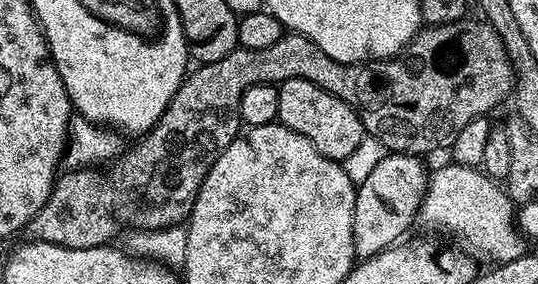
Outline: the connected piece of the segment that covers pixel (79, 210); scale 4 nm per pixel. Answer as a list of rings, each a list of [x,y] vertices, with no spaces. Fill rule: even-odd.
[[[470,20],[450,22],[444,26],[424,25],[419,33],[416,34],[415,39],[404,50],[398,51],[391,58],[382,58],[379,62],[338,62],[337,60],[333,60],[333,56],[325,56],[325,52],[321,52],[321,48],[317,48],[317,44],[313,44],[313,40],[309,40],[305,36],[294,32],[284,33],[283,38],[277,40],[277,44],[272,44],[269,48],[245,48],[244,46],[239,46],[233,52],[229,52],[229,56],[221,56],[221,60],[213,60],[212,62],[196,65],[177,88],[177,92],[173,96],[169,108],[161,116],[159,123],[148,133],[142,135],[136,141],[139,143],[132,150],[127,152],[125,150],[118,157],[118,160],[110,167],[110,169],[112,168],[111,174],[106,174],[103,171],[106,169],[103,168],[75,168],[68,171],[67,173],[69,174],[66,174],[66,172],[60,173],[55,186],[51,190],[49,200],[45,200],[41,212],[37,212],[37,216],[33,216],[33,220],[29,220],[29,224],[25,227],[26,237],[33,242],[48,242],[49,244],[57,244],[58,246],[64,246],[72,250],[73,248],[93,248],[94,246],[108,245],[112,241],[111,237],[122,226],[136,230],[168,230],[170,226],[183,226],[187,219],[191,217],[191,209],[197,200],[197,192],[201,188],[201,184],[205,180],[209,168],[213,168],[217,156],[221,156],[221,152],[225,152],[225,148],[229,148],[231,141],[234,138],[240,137],[241,123],[239,120],[239,108],[241,96],[245,96],[245,92],[251,86],[256,86],[257,84],[278,84],[285,80],[293,80],[294,78],[309,80],[313,84],[317,84],[317,88],[325,88],[325,92],[329,92],[333,96],[345,100],[345,104],[349,104],[349,108],[353,108],[359,113],[359,119],[361,120],[364,131],[374,141],[380,142],[383,145],[384,151],[396,154],[413,154],[416,156],[428,156],[427,154],[433,153],[434,150],[450,151],[453,140],[457,140],[457,132],[461,132],[461,128],[465,128],[465,124],[469,124],[469,120],[490,115],[492,113],[490,110],[494,106],[501,105],[503,97],[507,98],[512,93],[515,84],[515,74],[512,70],[510,58],[506,54],[505,44],[502,43],[500,36],[494,31],[494,28],[484,20],[478,20],[478,22],[470,22]]]

